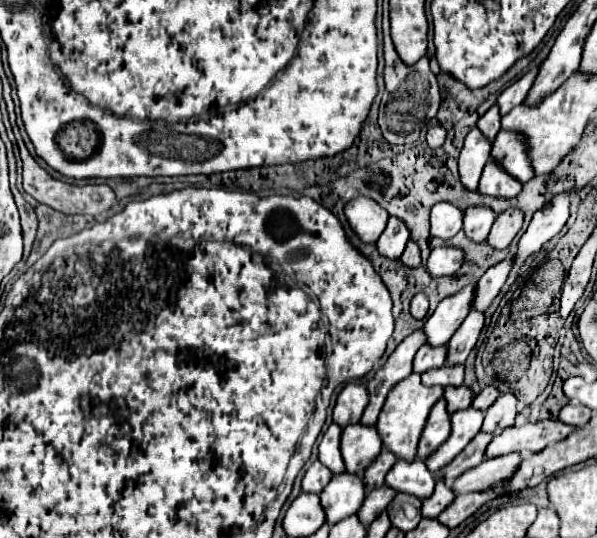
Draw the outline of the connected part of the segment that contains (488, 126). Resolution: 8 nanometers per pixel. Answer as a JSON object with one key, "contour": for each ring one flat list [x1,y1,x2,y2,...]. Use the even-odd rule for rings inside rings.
{"contour":[[490,107,476,123,476,127,482,131,482,135,486,135,486,139,494,141,494,135,498,135,500,131,500,115,498,115,498,107]]}

